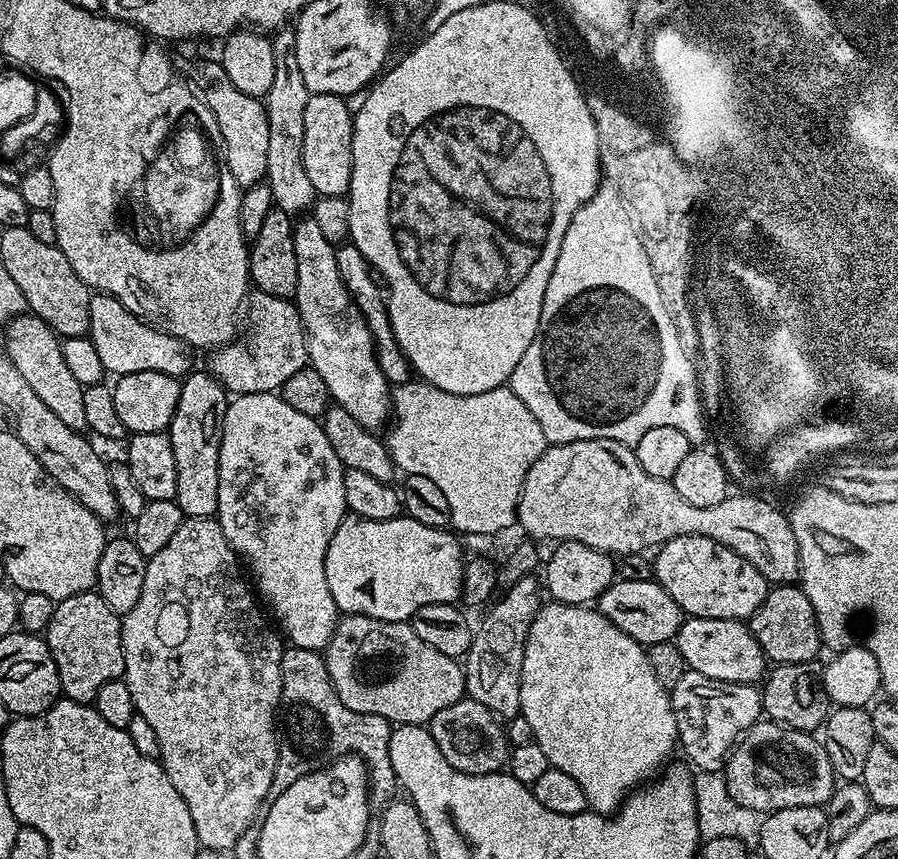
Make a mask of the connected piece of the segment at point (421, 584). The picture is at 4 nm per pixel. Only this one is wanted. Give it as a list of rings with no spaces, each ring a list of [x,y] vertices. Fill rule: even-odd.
[[[405,514],[389,520],[346,518],[326,546],[326,582],[341,613],[408,622],[422,606],[456,604],[461,599],[463,551],[455,531],[424,526]]]

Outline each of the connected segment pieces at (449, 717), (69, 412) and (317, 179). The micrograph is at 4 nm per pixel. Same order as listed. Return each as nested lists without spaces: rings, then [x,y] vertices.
[[[465,698],[454,702],[454,706],[446,706],[446,710],[434,714],[430,731],[438,750],[442,750],[442,758],[446,758],[456,772],[481,776],[499,772],[507,765],[510,745],[505,725],[490,710],[486,710],[482,702]]]
[[[31,314],[16,316],[8,321],[6,331],[8,331],[8,337],[4,340],[5,346],[8,347],[6,355],[14,362],[14,366],[18,366],[18,374],[26,378],[26,386],[30,386],[30,390],[34,390],[34,394],[37,394],[43,404],[53,410],[54,416],[61,419],[66,426],[79,432],[85,431],[88,423],[83,407],[84,386],[67,369],[62,357],[60,348],[62,342],[59,336],[48,324]]]
[[[311,93],[306,102],[304,123],[306,134],[302,134],[302,162],[310,184],[314,186],[317,197],[347,197],[352,173],[352,121],[353,109],[348,109],[349,101],[334,94]]]

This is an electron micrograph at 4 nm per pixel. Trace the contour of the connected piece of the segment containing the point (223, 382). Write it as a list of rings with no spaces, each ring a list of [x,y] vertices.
[[[256,290],[246,300],[248,333],[211,353],[207,371],[229,393],[276,392],[297,370],[309,367],[306,334],[300,312],[291,299]]]

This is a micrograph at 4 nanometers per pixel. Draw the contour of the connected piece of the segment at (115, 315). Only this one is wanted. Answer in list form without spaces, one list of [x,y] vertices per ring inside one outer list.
[[[103,294],[93,295],[90,302],[90,326],[88,336],[94,342],[94,350],[98,350],[98,358],[102,358],[105,373],[119,378],[126,374],[142,374],[143,372],[157,372],[183,378],[193,371],[194,364],[188,361],[190,349],[184,341],[168,332],[161,332],[159,328],[145,324],[122,302],[113,296]]]

